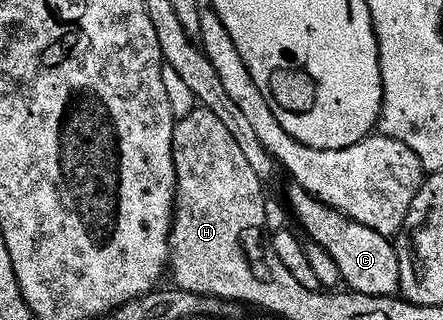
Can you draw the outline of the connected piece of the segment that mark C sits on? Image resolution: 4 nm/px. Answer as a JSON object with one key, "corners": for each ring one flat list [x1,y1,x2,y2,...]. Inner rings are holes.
{"corners":[[293,186,290,189,289,208,293,211,294,218,301,223,300,231,306,237,309,235,308,239,312,243,323,246,331,258,335,258,335,266,339,266,339,274,348,291,392,297,400,293,399,258,390,237,375,234,375,230,367,230,367,226,359,226,359,222,347,219,339,214,339,210,319,202,301,188]]}

